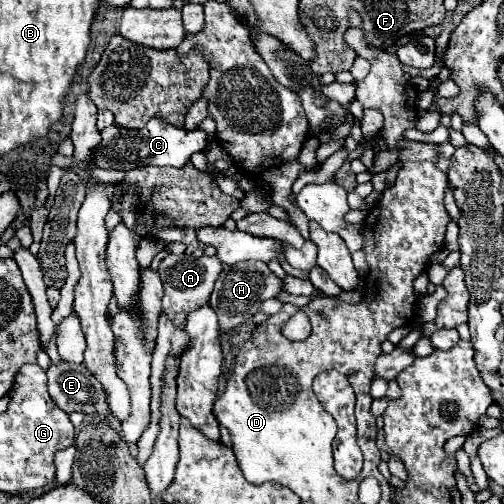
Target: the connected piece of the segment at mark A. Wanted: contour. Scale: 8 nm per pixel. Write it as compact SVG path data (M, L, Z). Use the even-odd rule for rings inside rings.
M168 254L162 262L160 262L160 278L164 284L164 296L162 296L162 314L170 316L170 320L182 328L184 320L188 316L188 312L196 310L200 304L204 304L214 288L214 282L218 280L222 272L222 262L216 256L202 256L202 258L194 258L188 254L176 256L176 254Z

